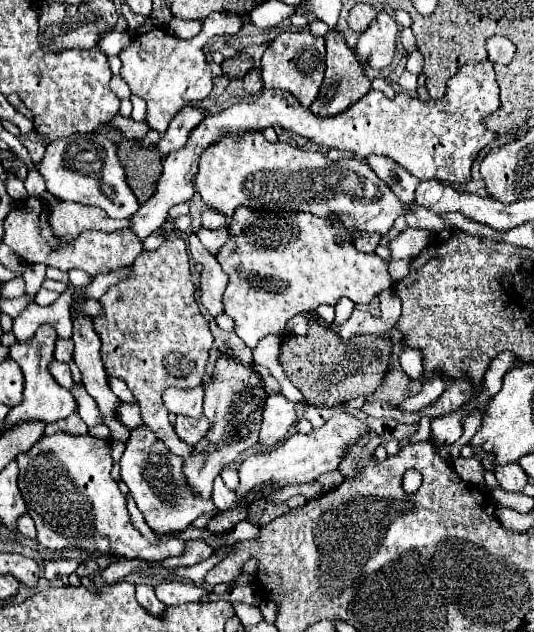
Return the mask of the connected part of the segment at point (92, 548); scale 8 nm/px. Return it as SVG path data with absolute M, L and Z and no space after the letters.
M56 432L42 436L30 450L16 458L20 466L18 488L24 496L28 514L36 522L38 542L50 550L78 546L86 552L102 552L108 556L144 556L160 560L162 546L150 544L130 522L126 498L112 480L110 444L86 436Z

